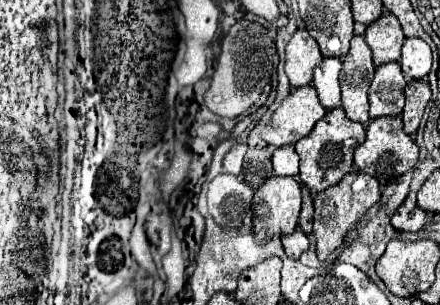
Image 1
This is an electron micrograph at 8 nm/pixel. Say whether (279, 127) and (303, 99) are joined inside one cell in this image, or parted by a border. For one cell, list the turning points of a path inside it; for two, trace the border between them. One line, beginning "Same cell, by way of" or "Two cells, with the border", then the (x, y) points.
Same cell, by way of (290, 116)

